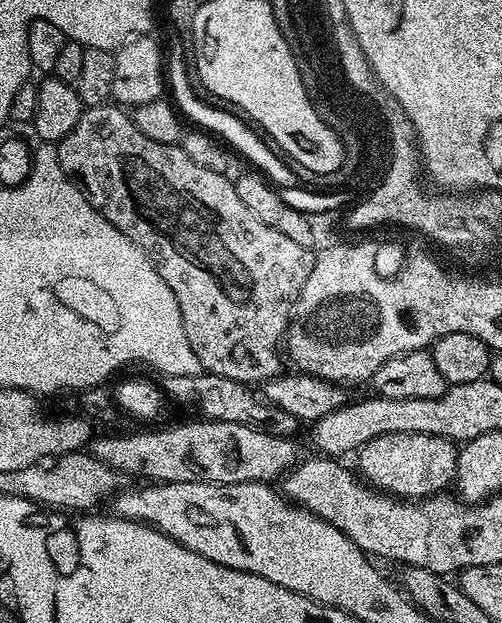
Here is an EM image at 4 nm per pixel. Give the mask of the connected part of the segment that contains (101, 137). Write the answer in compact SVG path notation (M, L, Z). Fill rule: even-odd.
M106 102L94 108L85 108L79 122L75 122L75 130L71 130L71 134L67 134L67 138L63 138L57 144L59 166L63 166L71 183L81 191L89 205L100 216L107 218L107 222L111 222L123 234L127 234L127 238L131 238L131 242L138 244L149 255L149 261L155 266L159 278L163 278L163 282L167 282L167 286L171 286L171 294L175 294L175 302L179 302L179 314L183 318L183 330L187 334L187 342L191 342L191 350L195 350L195 358L199 358L202 369L216 376L231 378L250 386L256 385L256 380L258 382L271 380L274 376L282 375L283 352L281 347L285 333L289 330L291 313L295 307L294 294L300 294L311 274L315 259L314 253L310 249L299 246L299 242L294 242L291 238L279 234L279 230L266 226L259 218L255 218L255 214L251 214L251 210L247 210L246 204L240 200L239 194L235 194L235 183L232 179L228 180L223 173L216 172L215 169L208 168L205 164L200 164L195 157L188 156L183 149L181 144L151 142L151 138L147 138L147 134L143 134L143 130L134 126L130 113L113 102Z

